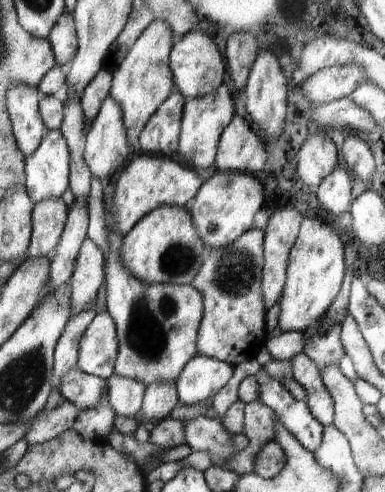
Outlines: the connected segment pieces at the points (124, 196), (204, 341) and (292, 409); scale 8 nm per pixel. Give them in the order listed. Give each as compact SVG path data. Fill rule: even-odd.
M142 153L128 164L116 182L112 209L115 231L126 235L158 207L174 205L188 208L196 192L199 192L200 184L202 182L198 174L190 170L190 167L184 168L170 158Z
M251 227L234 243L206 253L194 282L203 296L203 320L198 327L197 353L236 367L254 360L270 336L266 324L268 308L263 299L263 242L266 232Z
M260 370L256 374L259 400L275 412L294 438L313 455L321 445L324 427L309 413L307 402L294 400L278 379Z

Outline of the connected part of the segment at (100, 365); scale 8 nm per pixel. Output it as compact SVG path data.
M108 311L98 313L80 339L76 367L106 381L114 374L118 354L119 339L115 320Z

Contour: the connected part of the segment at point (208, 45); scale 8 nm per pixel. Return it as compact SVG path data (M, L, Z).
M187 32L172 47L170 54L171 71L174 73L175 90L183 93L189 99L195 99L218 90L224 80L226 66L222 62L223 54L219 51L214 39L205 32Z

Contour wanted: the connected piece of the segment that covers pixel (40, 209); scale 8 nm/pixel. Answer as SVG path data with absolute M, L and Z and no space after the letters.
M46 197L36 203L30 257L50 254L63 234L68 211L61 197Z

